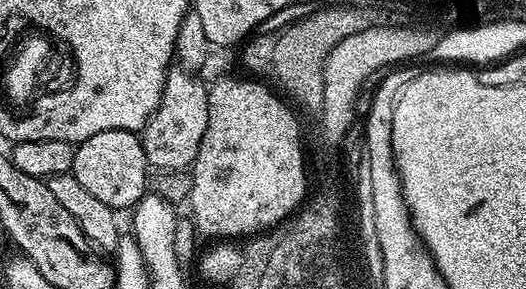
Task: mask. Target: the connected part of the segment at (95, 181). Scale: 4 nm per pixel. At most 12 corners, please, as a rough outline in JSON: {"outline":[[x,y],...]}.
{"outline":[[138,132],[78,142],[77,183],[116,211],[148,192]]}

